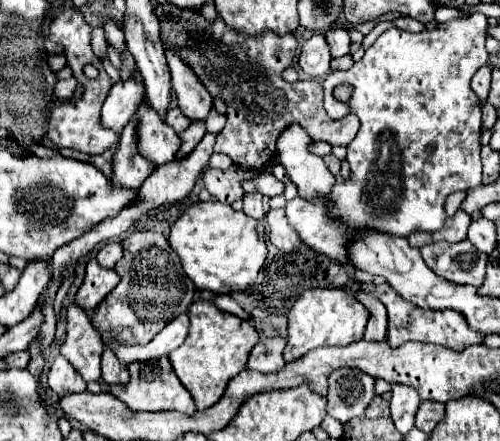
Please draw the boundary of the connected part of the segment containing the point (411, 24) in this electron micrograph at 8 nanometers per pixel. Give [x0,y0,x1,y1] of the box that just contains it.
[393,17,425,33]

